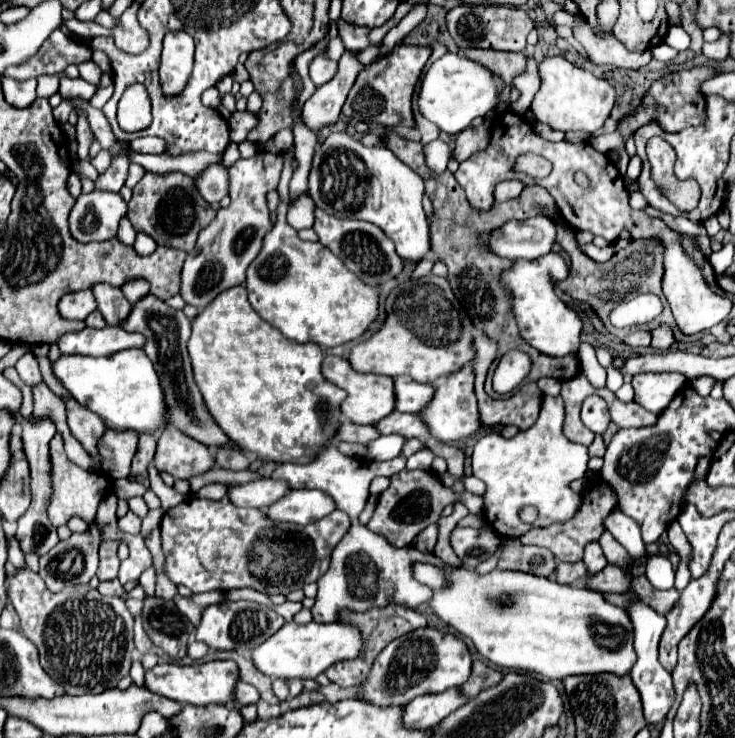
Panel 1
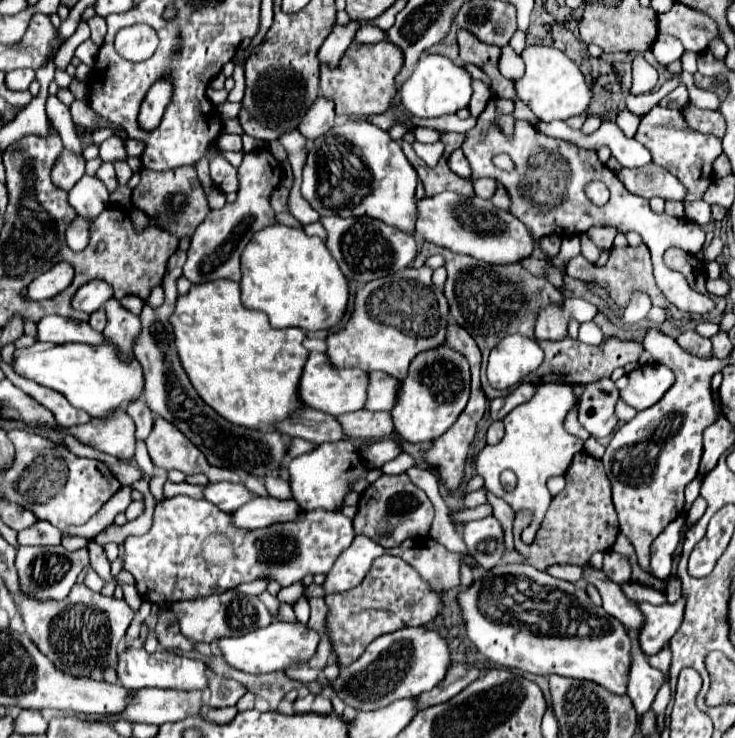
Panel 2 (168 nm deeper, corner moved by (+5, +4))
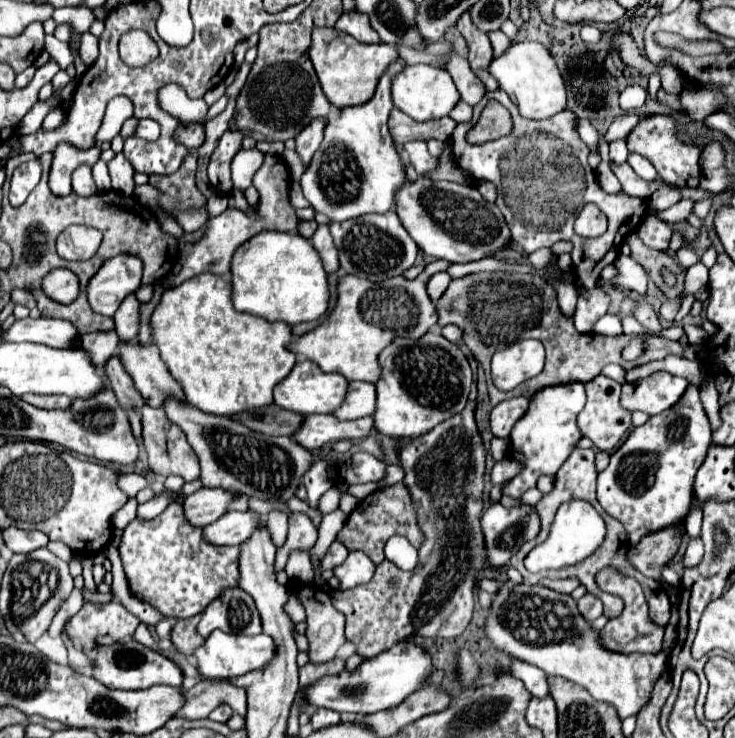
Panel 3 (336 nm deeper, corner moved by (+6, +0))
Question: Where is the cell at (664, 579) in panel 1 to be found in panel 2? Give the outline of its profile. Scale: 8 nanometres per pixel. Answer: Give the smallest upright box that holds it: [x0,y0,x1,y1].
[650,516,684,580]

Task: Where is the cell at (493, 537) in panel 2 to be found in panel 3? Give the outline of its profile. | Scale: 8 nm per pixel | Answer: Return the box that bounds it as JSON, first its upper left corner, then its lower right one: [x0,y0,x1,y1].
[481,502,541,566]

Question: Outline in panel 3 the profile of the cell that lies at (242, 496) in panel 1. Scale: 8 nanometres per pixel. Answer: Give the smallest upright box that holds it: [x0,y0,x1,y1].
[183,488,233,528]

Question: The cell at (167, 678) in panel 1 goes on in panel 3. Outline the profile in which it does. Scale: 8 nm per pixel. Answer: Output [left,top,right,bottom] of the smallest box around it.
[93,640,183,690]

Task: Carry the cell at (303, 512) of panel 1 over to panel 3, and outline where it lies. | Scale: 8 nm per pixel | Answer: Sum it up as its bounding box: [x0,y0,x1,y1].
[203,510,263,546]

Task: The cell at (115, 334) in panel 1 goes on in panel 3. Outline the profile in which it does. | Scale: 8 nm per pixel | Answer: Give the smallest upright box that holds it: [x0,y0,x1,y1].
[1,316,77,348]

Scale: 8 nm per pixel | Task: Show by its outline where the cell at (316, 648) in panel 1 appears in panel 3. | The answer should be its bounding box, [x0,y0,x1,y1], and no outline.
[193,630,275,678]

